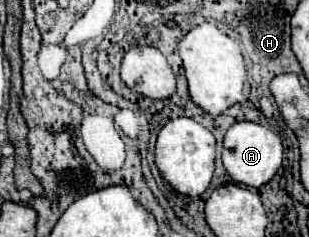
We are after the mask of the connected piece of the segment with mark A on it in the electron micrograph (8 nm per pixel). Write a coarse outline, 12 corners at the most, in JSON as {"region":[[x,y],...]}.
{"region":[[260,123],[226,131],[222,161],[236,183],[266,185],[280,169],[280,137]]}

